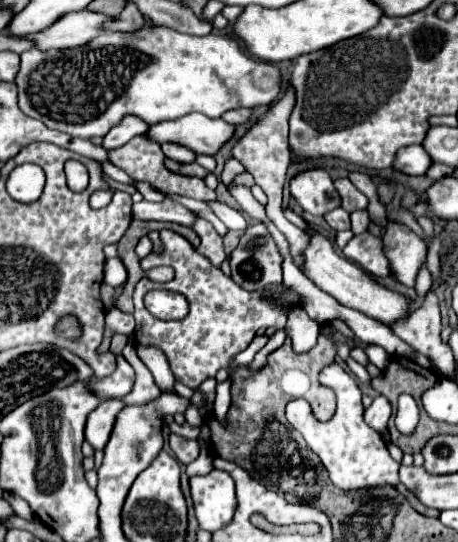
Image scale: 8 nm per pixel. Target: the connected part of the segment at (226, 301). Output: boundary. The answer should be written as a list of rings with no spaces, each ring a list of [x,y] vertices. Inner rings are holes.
[[[162,229],[160,231],[162,253],[148,253],[140,265],[142,271],[148,271],[158,265],[174,267],[176,275],[168,283],[156,283],[148,277],[142,277],[134,290],[134,319],[136,326],[132,337],[136,345],[158,347],[164,351],[174,379],[196,389],[204,379],[214,377],[220,367],[226,367],[232,355],[244,351],[254,339],[260,327],[278,327],[286,325],[286,311],[300,303],[298,295],[290,289],[290,299],[280,299],[282,307],[260,301],[254,293],[238,287],[230,277],[226,277],[218,267],[214,267],[206,257],[202,257],[186,237]],[[150,289],[170,289],[182,293],[190,303],[190,313],[182,321],[160,321],[148,315],[142,299]]]

